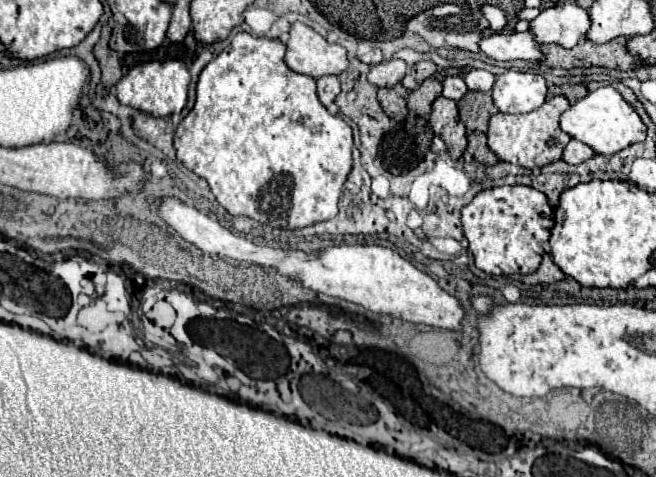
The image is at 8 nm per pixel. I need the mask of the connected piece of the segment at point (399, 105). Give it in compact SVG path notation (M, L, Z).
M402 84L378 90L378 100L380 100L384 112L394 120L404 120L406 118L406 114L408 114L406 98L408 98L408 90Z

